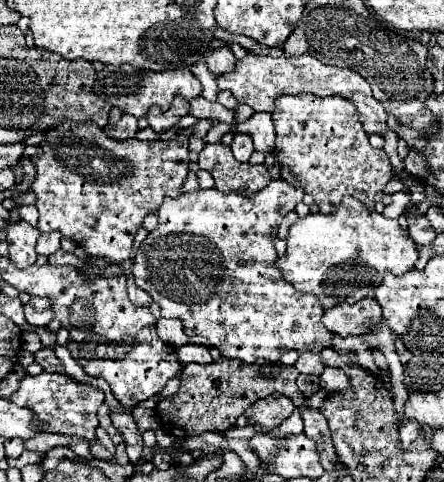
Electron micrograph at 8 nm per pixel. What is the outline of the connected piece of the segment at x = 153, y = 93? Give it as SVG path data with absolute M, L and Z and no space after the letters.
M103 65L97 75L95 75L95 83L93 83L93 93L103 97L109 105L123 109L125 113L133 115L133 117L143 117L147 115L151 105L159 105L161 109L167 109L173 101L175 95L185 97L187 101L195 99L197 95L201 95L201 83L199 79L195 79L195 75L191 75L191 71L185 69L175 69L175 71L161 71L161 73L149 73L149 71L139 71L133 69L131 65L121 65L121 67L111 67L111 65Z

